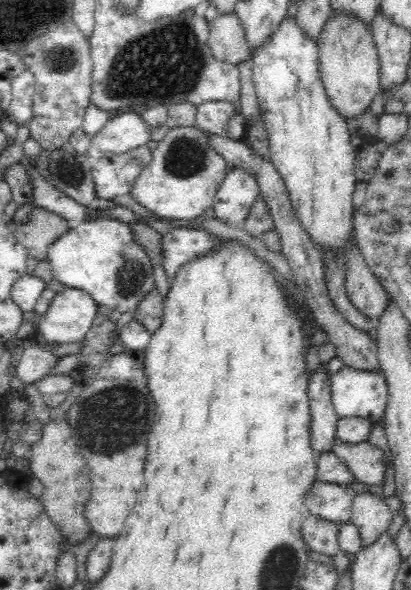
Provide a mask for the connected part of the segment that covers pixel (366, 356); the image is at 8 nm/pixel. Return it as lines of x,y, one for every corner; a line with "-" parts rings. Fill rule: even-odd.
206,132
205,138
209,140
209,145
219,154
228,164
234,167
244,167
256,176
257,184
260,185
262,195
266,197
272,219
274,219
274,227
282,239
282,252
288,259
294,274
292,281
303,290
305,301
312,307
313,314
318,322
318,328
322,328
327,332
328,341
336,347
336,355
340,355
342,361
350,368
356,371
378,373
380,369
379,359
377,358
377,344
372,340
370,334
362,331
354,325
350,324
335,307
330,300
323,281
323,264
321,259
320,245
312,241
312,237
308,235
304,225
300,223
300,219
296,216
296,209
292,205
290,193
286,189
284,180
276,170
271,160
264,160
252,152
245,142
232,140
228,137
220,136
216,133

